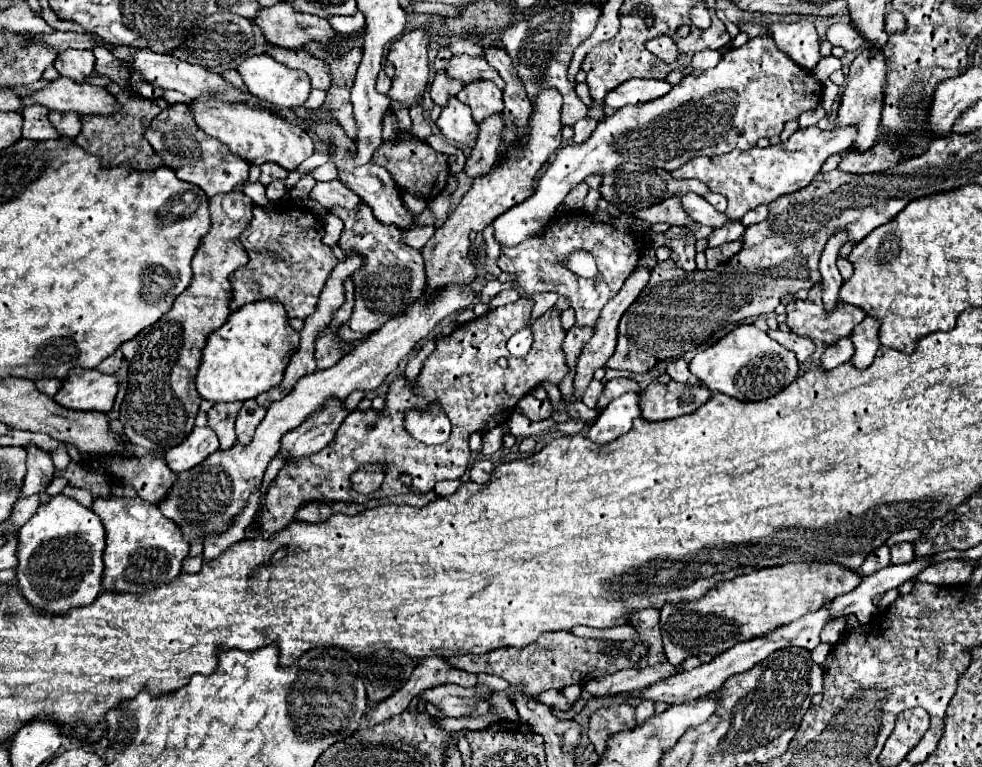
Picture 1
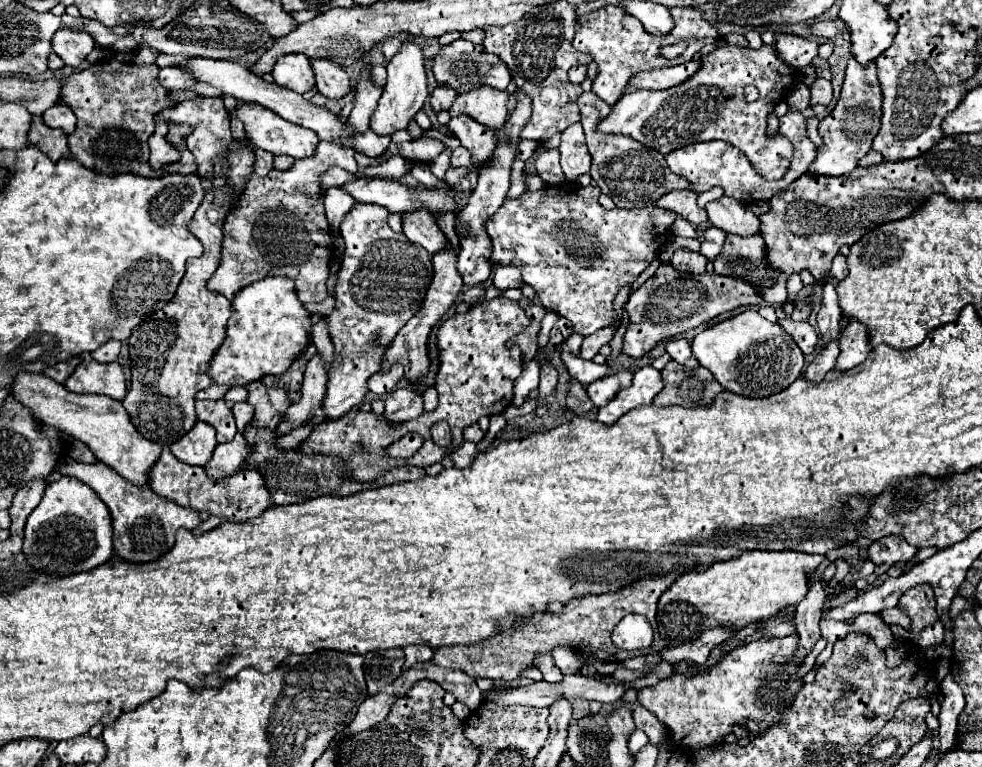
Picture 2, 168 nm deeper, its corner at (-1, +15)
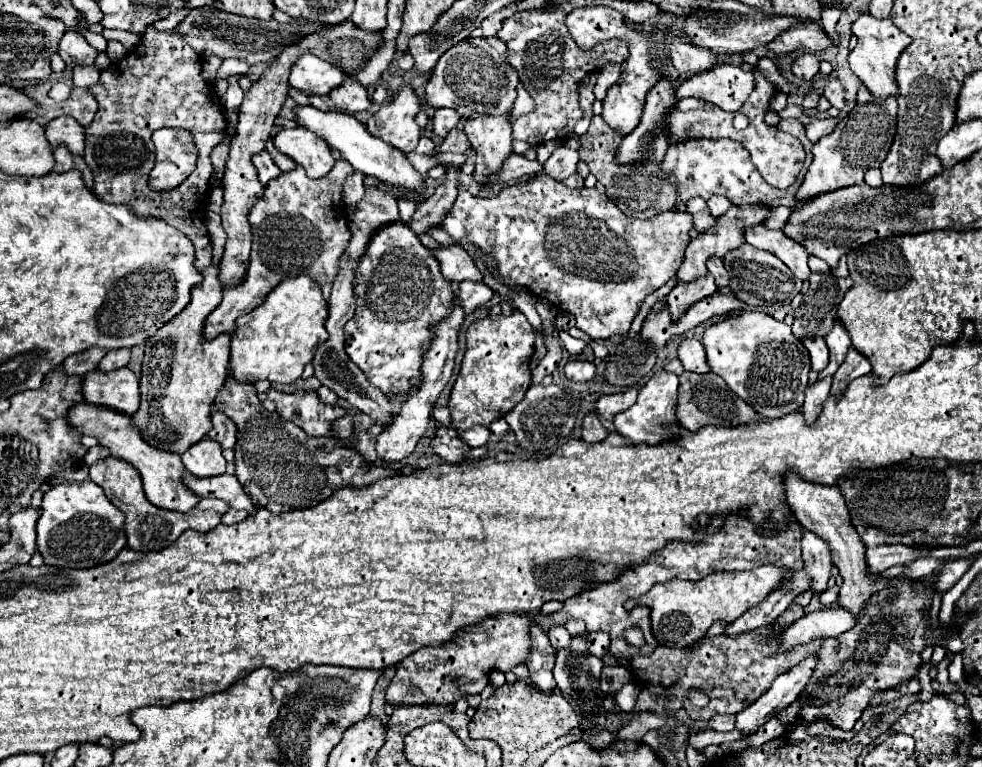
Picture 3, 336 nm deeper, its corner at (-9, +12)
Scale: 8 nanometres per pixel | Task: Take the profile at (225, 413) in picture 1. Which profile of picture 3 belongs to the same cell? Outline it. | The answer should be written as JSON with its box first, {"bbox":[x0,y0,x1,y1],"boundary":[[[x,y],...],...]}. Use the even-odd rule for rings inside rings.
{"bbox":[207,410,237,448],"boundary":[[[213,410],[211,420],[213,420],[213,428],[209,430],[207,438],[219,442],[221,448],[233,448],[235,442],[237,442],[237,428],[235,428],[235,424],[223,412],[215,412],[215,410]]]}

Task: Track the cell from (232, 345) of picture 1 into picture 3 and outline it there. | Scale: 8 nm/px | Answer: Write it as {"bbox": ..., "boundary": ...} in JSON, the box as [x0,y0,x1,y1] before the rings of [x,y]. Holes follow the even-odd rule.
{"bbox":[231,276,329,384],"boundary":[[[297,276],[281,282],[265,302],[253,312],[237,318],[237,330],[231,334],[231,374],[239,382],[255,384],[259,380],[269,382],[295,382],[305,364],[313,360],[319,344],[329,334],[325,320],[329,306],[321,296],[321,286],[309,276]]]}

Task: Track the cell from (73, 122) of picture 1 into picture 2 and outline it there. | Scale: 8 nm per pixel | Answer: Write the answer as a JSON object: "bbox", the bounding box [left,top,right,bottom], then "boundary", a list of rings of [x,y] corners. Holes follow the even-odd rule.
{"bbox":[43,103,77,135],"boundary":[[[59,103],[59,105],[53,105],[51,109],[47,109],[47,111],[43,113],[43,121],[45,121],[49,127],[59,127],[59,129],[63,129],[67,135],[73,133],[75,123],[77,123],[73,111],[71,111],[65,103]]]}

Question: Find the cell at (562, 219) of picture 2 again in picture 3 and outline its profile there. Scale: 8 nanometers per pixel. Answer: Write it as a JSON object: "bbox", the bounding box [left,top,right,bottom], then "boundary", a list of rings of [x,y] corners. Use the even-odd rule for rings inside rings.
{"bbox":[443,174,693,340],"boundary":[[[547,174],[535,176],[531,182],[519,182],[503,188],[495,198],[477,198],[469,192],[459,192],[451,212],[443,218],[443,230],[455,240],[469,240],[499,262],[503,280],[525,286],[537,298],[549,300],[555,308],[573,314],[577,328],[593,340],[605,340],[613,334],[625,336],[641,302],[667,284],[683,262],[689,244],[689,228],[693,220],[689,214],[669,210],[647,220],[625,216],[603,192],[597,188],[567,188]]]}

